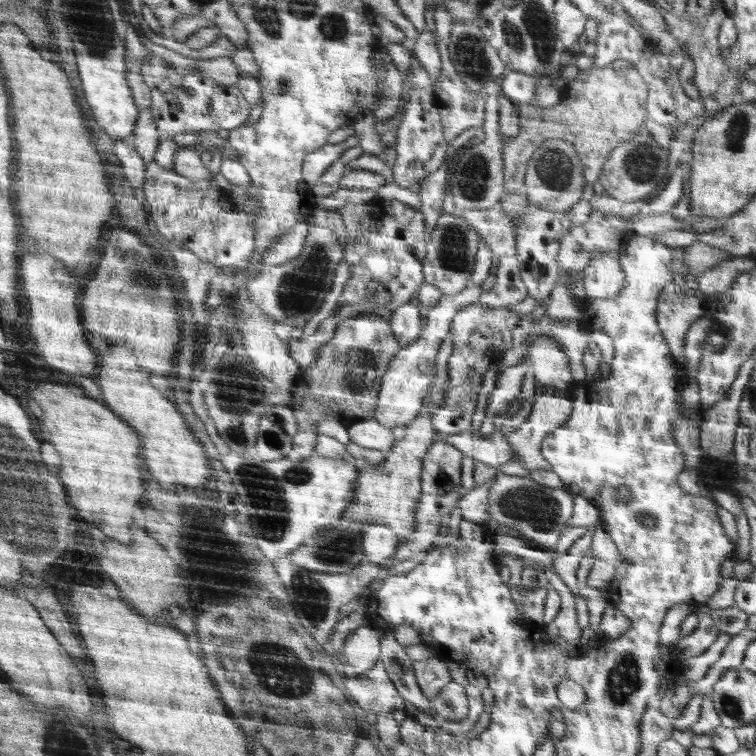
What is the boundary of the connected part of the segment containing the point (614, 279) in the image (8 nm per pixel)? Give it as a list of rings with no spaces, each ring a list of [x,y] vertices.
[[[605,252],[597,256],[589,262],[589,266],[584,270],[583,280],[586,300],[591,303],[596,299],[614,298],[624,288],[625,279],[625,271],[615,254]]]

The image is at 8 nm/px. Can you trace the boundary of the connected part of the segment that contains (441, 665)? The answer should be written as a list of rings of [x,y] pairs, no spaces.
[[[436,656],[424,660],[412,659],[412,670],[414,670],[416,682],[426,698],[436,697],[444,686],[452,682],[452,675],[446,664],[447,661]]]

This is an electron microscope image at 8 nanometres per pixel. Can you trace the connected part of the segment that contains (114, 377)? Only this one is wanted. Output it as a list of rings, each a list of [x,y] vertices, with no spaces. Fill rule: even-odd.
[[[114,344],[110,356],[104,358],[100,370],[100,384],[104,388],[108,404],[124,416],[146,440],[144,458],[150,464],[150,474],[158,480],[164,490],[176,490],[176,486],[196,488],[204,486],[210,480],[210,462],[204,454],[204,446],[190,434],[184,424],[184,418],[176,410],[174,402],[164,398],[154,386],[150,386],[150,372],[142,368],[133,349]]]

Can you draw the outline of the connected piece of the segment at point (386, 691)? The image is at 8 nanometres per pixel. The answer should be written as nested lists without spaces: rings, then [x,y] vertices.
[[[378,660],[376,666],[372,670],[368,670],[360,678],[346,678],[344,684],[346,684],[346,690],[350,692],[350,696],[354,698],[353,702],[359,708],[362,708],[363,712],[370,711],[377,716],[375,724],[382,743],[389,750],[397,748],[403,742],[400,739],[400,722],[408,717],[404,710],[404,699],[398,694],[396,687],[392,684],[382,662]]]

